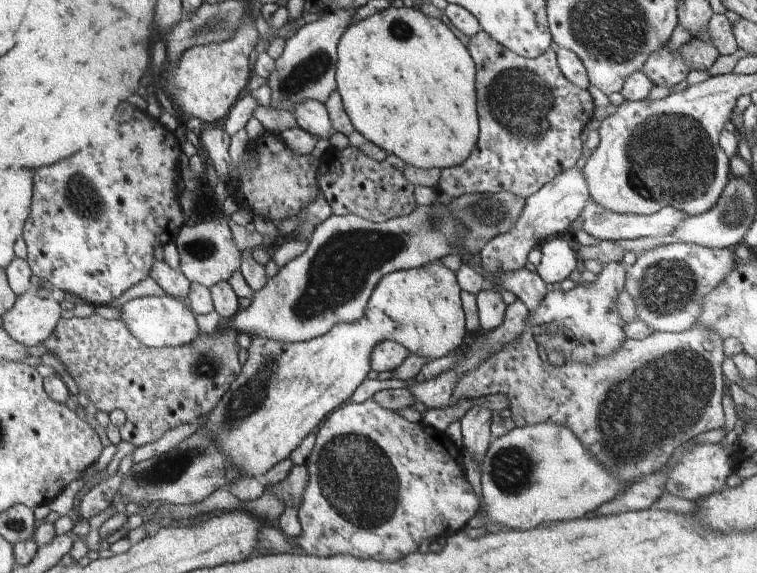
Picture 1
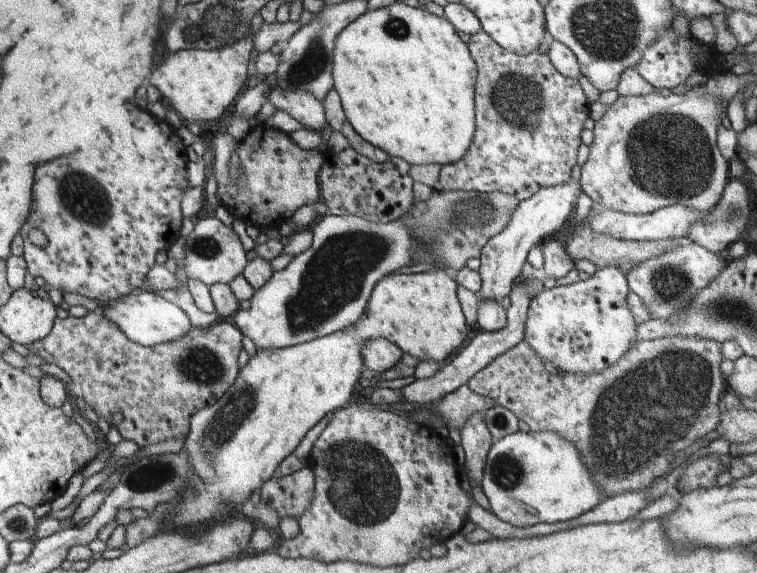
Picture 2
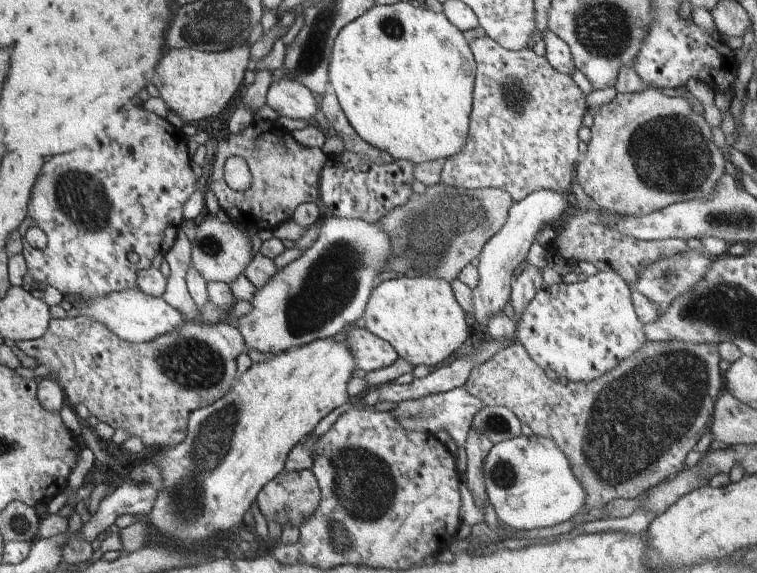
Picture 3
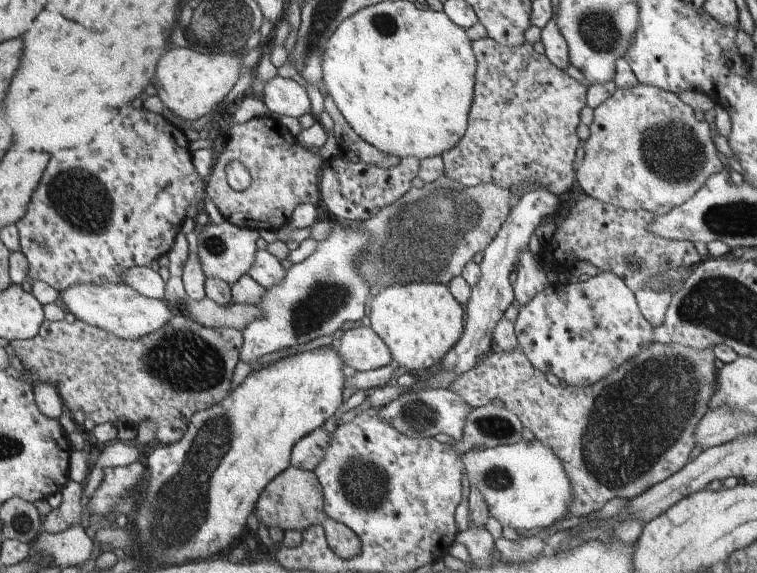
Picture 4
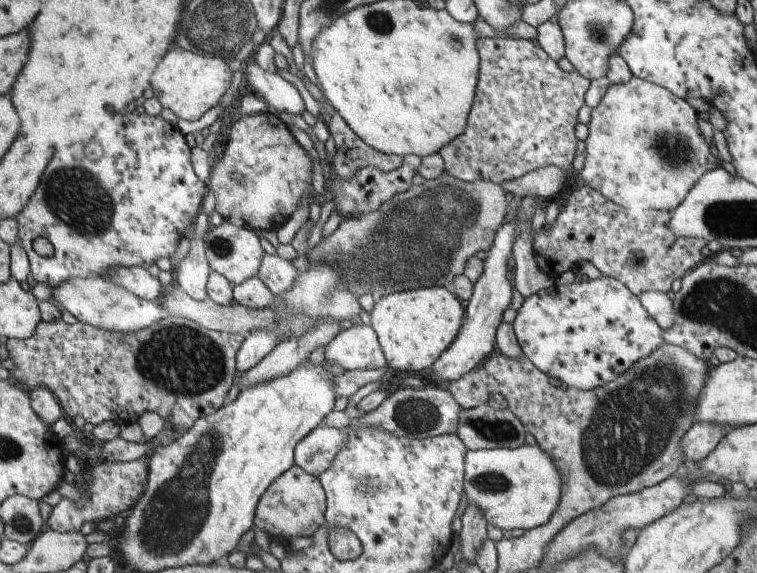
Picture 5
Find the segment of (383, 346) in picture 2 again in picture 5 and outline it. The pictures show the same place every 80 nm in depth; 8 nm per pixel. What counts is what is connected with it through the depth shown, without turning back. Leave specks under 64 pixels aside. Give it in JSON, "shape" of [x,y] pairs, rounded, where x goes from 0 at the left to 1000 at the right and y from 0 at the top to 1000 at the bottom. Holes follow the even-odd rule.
{"shape":[[[470,564],[446,581],[429,600],[428,625],[457,647],[510,644],[511,632],[498,578],[491,569]]]}

